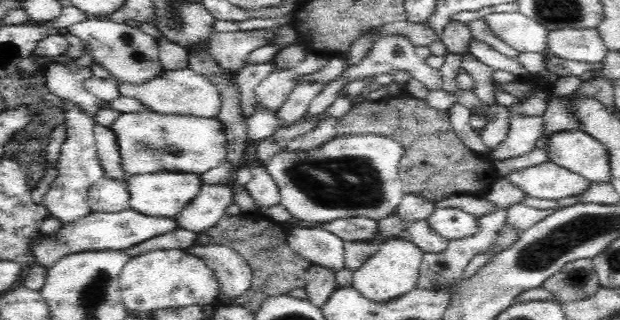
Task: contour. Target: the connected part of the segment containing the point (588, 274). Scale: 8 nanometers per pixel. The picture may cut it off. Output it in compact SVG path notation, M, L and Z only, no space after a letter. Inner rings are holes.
M579 258L567 262L542 286L556 295L558 300L555 302L587 298L601 288L593 258Z

